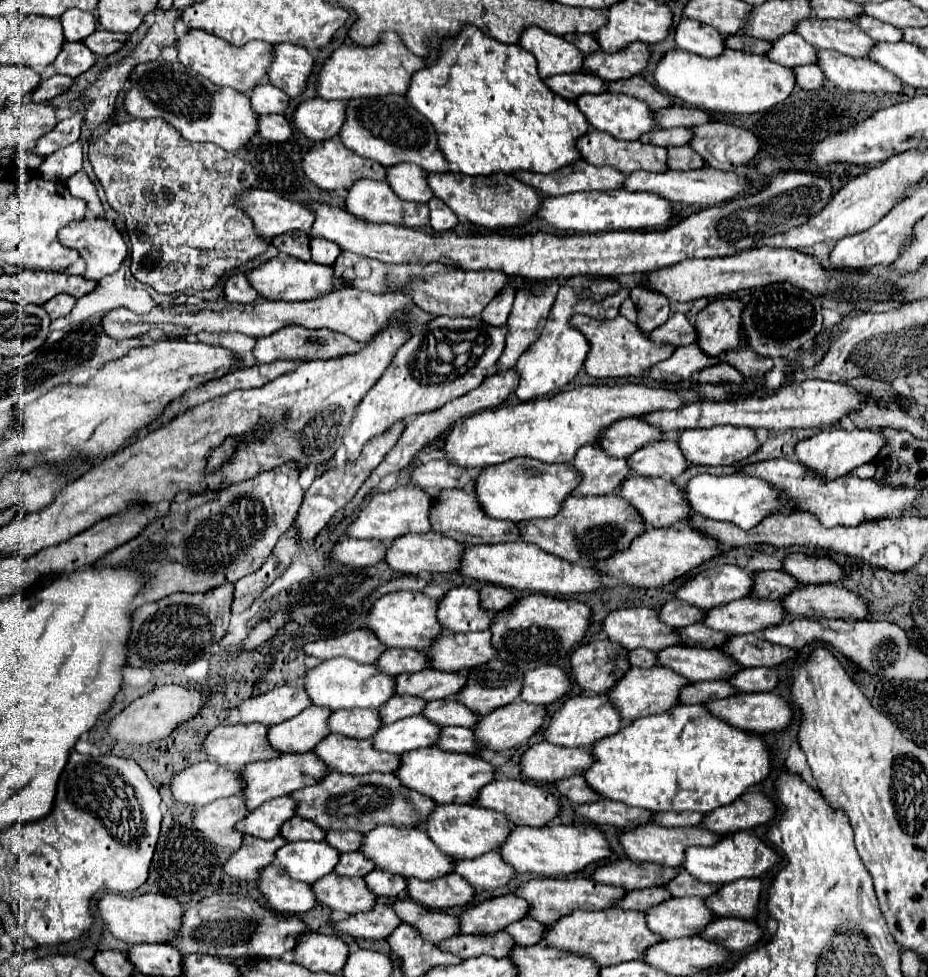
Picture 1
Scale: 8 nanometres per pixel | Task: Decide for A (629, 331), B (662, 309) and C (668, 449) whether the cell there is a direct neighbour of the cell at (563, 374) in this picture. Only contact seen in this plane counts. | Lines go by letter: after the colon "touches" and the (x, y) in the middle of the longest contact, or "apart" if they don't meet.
A: touches (583, 334)
B: touches (632, 289)
C: apart

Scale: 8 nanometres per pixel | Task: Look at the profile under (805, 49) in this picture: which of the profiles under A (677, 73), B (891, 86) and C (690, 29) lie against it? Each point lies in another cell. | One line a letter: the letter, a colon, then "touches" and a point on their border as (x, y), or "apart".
A: touches (778, 63)
B: touches (817, 56)
C: apart

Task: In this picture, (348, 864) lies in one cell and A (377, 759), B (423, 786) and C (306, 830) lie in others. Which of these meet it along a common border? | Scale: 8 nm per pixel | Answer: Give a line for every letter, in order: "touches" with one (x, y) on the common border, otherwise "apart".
A: apart
B: apart
C: apart

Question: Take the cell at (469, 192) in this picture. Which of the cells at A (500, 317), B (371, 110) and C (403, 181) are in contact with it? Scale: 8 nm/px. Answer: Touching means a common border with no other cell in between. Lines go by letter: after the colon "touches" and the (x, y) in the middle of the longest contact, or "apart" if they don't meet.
A: apart
B: touches (439, 173)
C: touches (429, 185)

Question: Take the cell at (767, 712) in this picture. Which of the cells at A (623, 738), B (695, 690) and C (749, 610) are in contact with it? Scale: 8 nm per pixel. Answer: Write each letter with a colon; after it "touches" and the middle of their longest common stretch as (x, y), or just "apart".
A: touches (729, 722)
B: touches (721, 698)
C: apart

